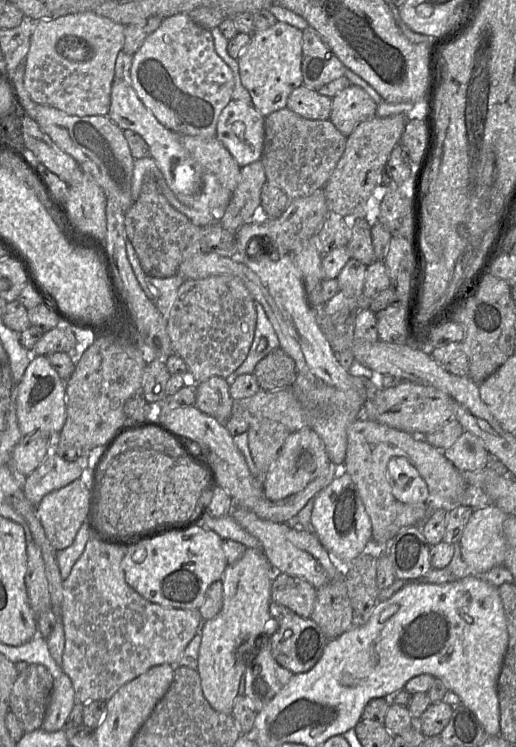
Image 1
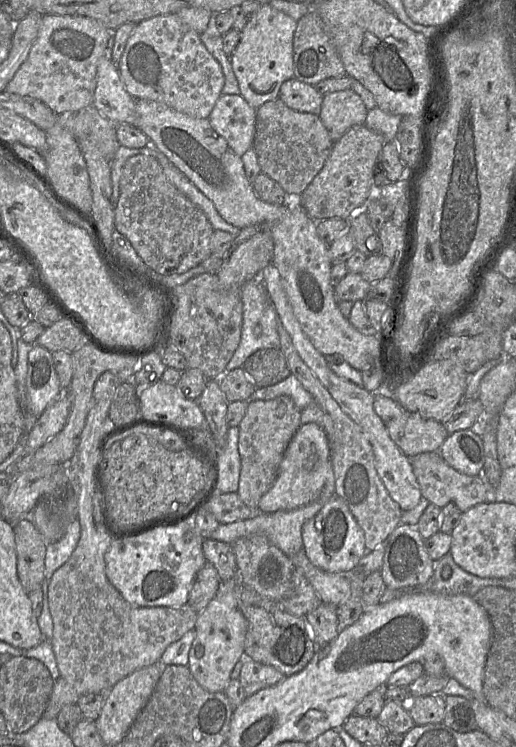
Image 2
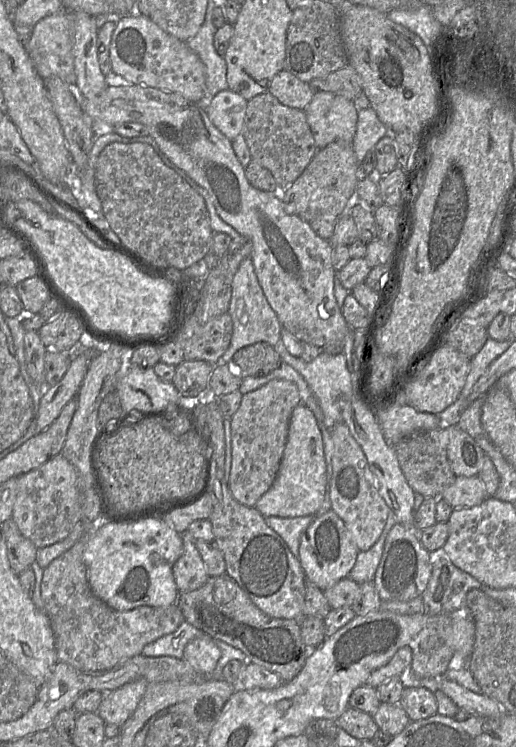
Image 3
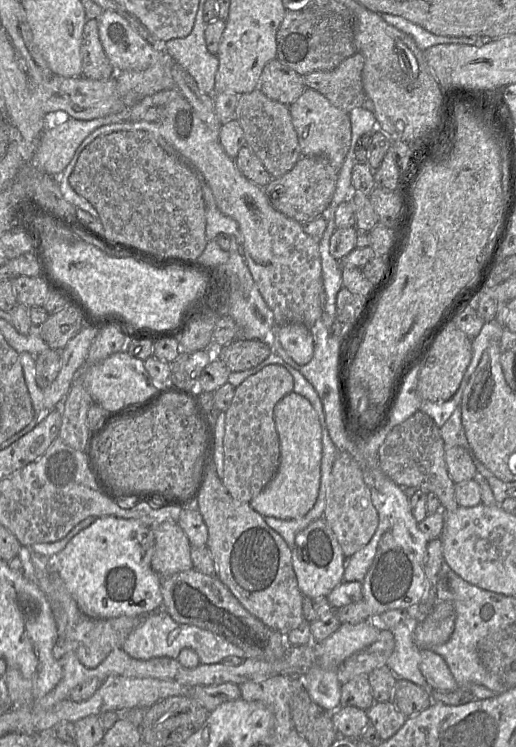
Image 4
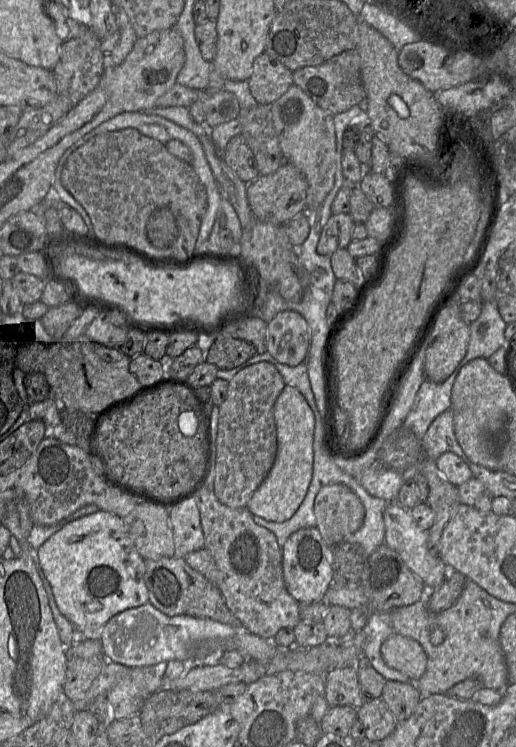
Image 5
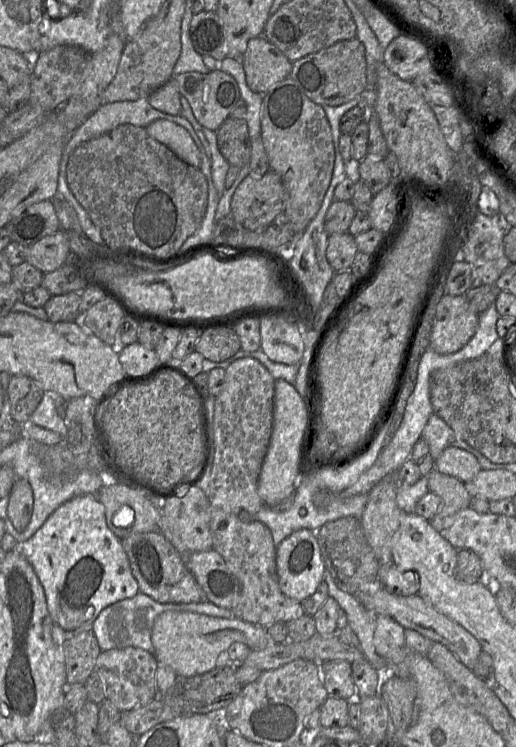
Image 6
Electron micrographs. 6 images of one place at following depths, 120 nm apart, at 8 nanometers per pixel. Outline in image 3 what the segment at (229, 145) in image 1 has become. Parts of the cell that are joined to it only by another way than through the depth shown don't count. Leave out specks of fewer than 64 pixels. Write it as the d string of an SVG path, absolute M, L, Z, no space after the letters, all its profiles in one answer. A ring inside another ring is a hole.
M230 90L217 93L205 112L213 125L230 141L243 134L247 101Z

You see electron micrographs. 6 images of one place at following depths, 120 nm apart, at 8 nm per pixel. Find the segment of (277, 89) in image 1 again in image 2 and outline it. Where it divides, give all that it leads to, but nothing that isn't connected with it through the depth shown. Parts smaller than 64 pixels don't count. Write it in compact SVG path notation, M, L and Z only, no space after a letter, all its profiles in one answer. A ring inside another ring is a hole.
M267 3L262 4L241 31L240 41L230 61L240 94L253 108L278 99L281 85L294 78L293 38L296 27L296 20Z

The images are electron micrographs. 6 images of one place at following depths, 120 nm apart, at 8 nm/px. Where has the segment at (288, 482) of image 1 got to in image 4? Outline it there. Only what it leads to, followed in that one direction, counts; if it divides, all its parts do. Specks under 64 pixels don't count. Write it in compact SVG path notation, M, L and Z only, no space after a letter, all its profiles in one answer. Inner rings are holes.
M294 391L274 407L273 417L279 440L279 463L269 484L250 501L262 517L294 520L304 517L315 505L320 488L322 431L310 402Z

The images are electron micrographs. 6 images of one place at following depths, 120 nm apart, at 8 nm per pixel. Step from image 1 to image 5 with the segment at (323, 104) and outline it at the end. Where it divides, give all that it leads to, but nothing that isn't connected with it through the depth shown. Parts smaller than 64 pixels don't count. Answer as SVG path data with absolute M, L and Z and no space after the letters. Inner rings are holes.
M264 52L254 60L248 83L259 104L271 105L294 84L293 71Z

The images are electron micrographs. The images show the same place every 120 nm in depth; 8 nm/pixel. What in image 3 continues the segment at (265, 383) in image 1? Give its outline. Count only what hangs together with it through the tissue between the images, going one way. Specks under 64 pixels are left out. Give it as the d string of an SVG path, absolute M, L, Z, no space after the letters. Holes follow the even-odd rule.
M258 342L239 349L228 368L232 374L245 377L261 377L278 369L283 363L280 355L266 342Z

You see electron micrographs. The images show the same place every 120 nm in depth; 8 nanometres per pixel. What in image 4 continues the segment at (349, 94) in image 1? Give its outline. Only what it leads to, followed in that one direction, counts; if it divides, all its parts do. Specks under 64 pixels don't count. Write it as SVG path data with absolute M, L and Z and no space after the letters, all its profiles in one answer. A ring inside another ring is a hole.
M310 88L289 105L289 111L303 157L326 156L333 168L339 172L351 142L349 114L338 109L321 93Z

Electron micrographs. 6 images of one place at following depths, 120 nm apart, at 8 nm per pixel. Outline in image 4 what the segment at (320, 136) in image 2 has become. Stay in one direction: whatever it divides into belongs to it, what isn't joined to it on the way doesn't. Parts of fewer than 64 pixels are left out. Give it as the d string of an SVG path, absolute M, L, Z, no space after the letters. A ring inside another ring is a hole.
M259 89L239 96L236 121L244 132L246 145L253 150L273 178L279 178L292 170L303 157L289 106L268 98Z

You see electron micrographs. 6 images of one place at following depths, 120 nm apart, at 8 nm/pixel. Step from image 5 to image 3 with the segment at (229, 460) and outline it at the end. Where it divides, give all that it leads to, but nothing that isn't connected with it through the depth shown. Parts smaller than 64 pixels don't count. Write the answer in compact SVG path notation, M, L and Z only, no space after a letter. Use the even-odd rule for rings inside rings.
M280 379L271 380L242 396L240 407L231 418L232 465L228 479L230 492L241 504L255 507L261 496L272 486L285 449L291 415L300 402L297 386L291 381Z

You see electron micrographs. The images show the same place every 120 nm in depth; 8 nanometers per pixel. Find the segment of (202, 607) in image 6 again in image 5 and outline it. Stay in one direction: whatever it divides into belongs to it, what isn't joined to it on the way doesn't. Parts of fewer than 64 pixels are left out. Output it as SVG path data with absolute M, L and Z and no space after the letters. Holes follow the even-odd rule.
M148 602L113 616L99 631L99 639L107 661L128 667L152 667L172 659L198 666L195 664L195 654L201 643L226 639L238 630L239 627L232 627L209 618L189 615L168 616Z

